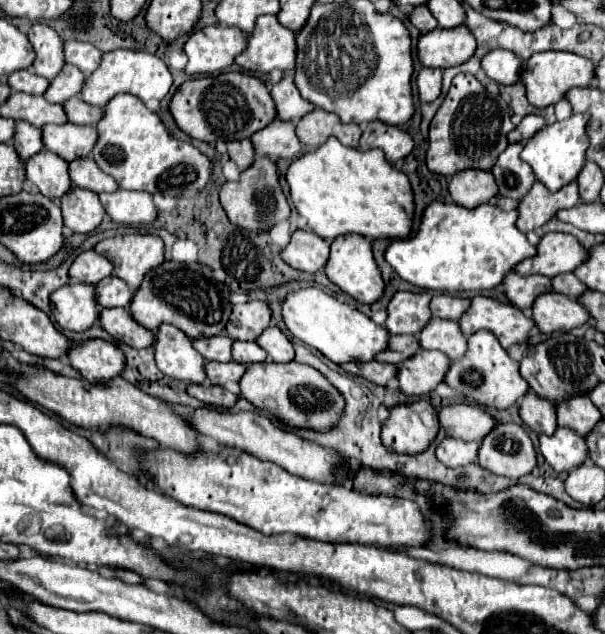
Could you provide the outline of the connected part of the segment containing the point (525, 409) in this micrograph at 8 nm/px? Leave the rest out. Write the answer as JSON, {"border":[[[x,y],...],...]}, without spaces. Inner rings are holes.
{"border":[[[532,390],[520,402],[520,418],[536,434],[552,436],[558,428],[556,406],[548,400],[540,400],[540,396],[536,396]]]}

